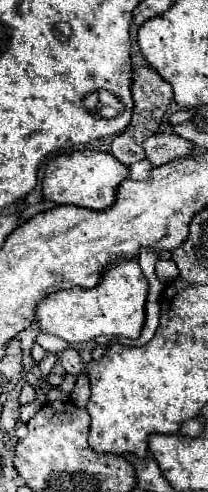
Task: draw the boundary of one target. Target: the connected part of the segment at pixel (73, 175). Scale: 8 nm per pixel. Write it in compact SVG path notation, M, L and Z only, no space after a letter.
M73 152L71 156L59 154L47 162L43 178L43 198L53 204L73 204L91 210L105 210L115 204L119 184L129 176L129 168L109 152Z

